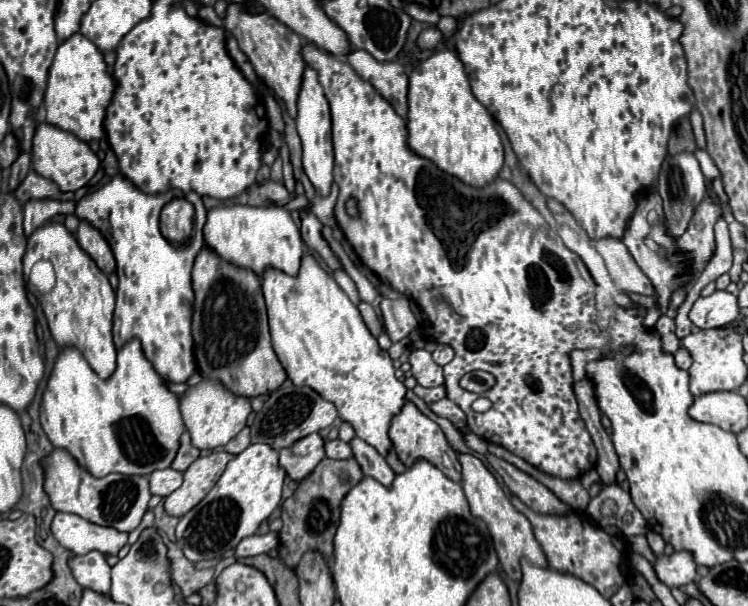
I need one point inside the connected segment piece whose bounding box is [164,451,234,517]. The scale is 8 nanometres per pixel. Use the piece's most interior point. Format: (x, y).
(201, 476)

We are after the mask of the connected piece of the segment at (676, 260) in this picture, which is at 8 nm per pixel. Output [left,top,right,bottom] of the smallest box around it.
[624,189,722,297]

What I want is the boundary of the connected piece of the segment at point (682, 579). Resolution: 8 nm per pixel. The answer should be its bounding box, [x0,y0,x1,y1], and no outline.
[652,551,696,587]

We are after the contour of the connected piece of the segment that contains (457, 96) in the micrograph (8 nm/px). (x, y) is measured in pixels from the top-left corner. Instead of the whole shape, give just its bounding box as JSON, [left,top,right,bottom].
[408,49,504,187]

